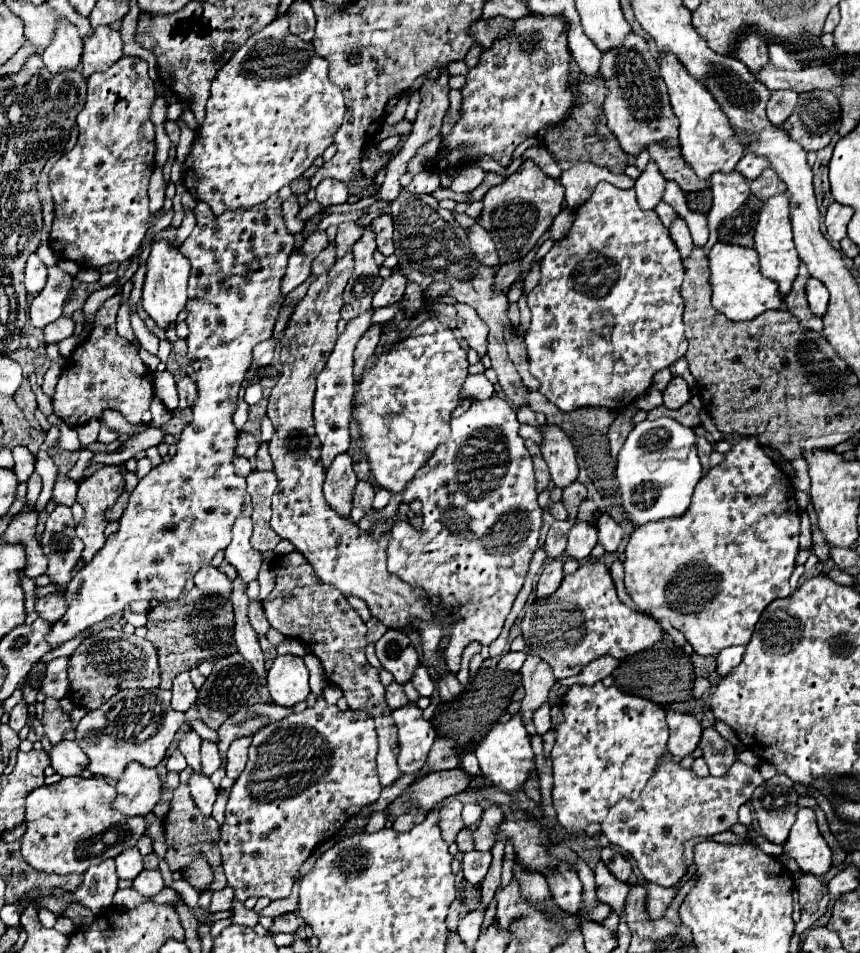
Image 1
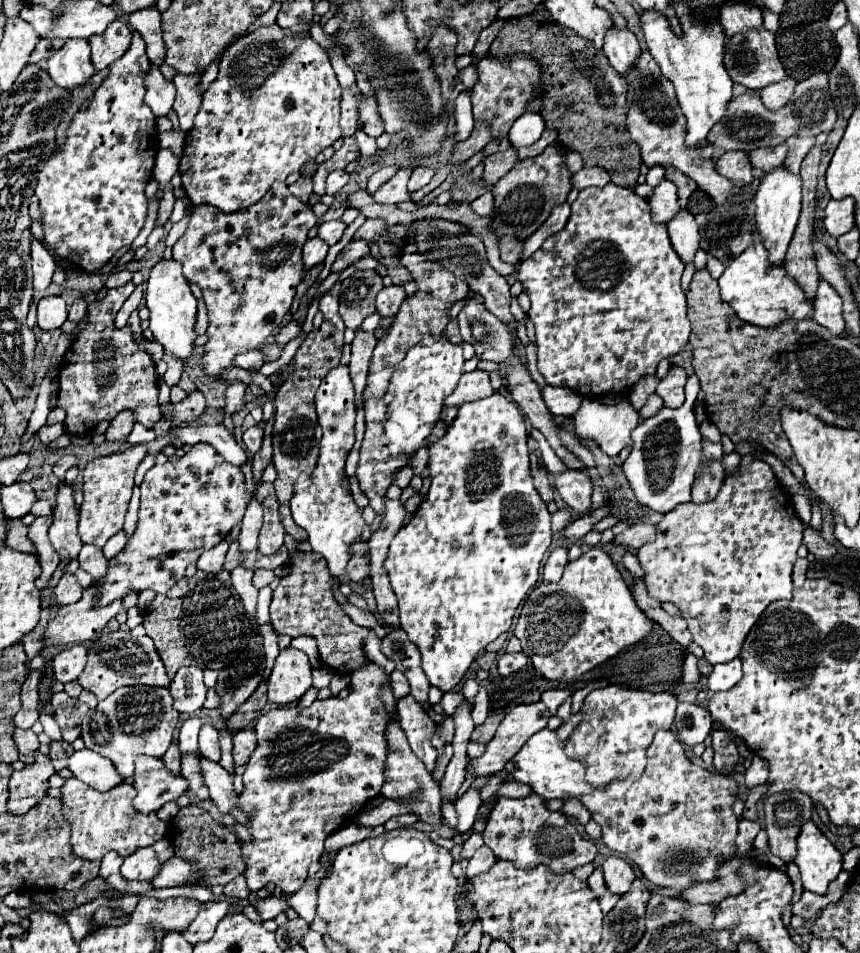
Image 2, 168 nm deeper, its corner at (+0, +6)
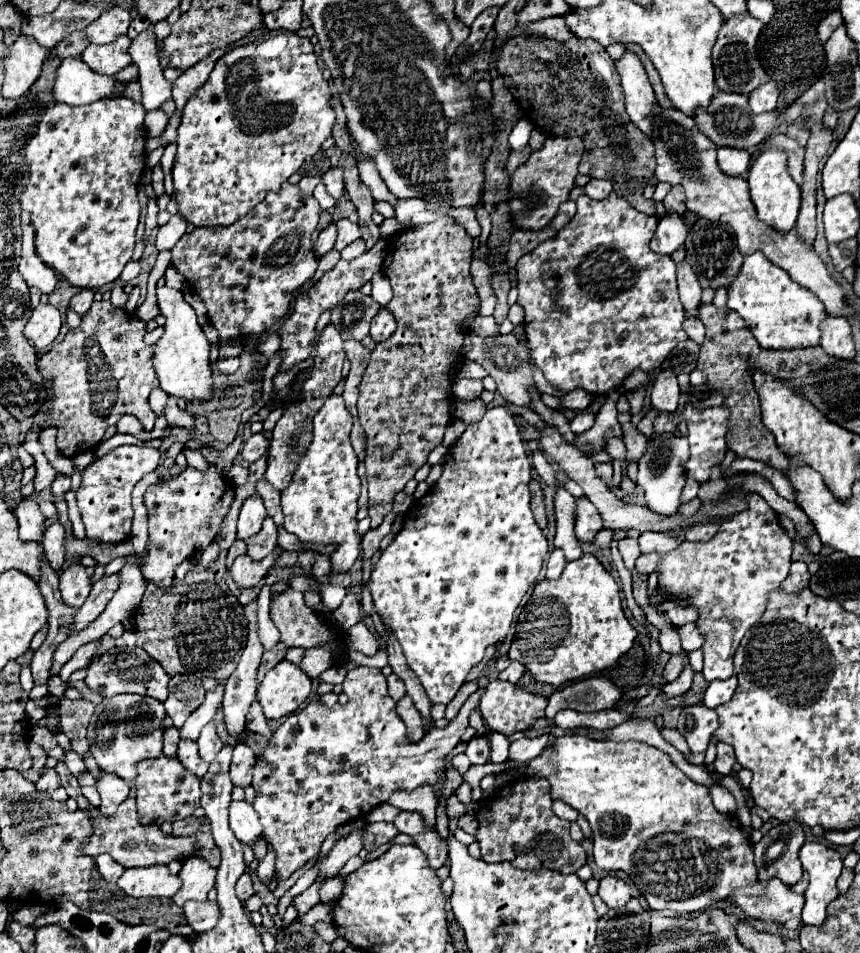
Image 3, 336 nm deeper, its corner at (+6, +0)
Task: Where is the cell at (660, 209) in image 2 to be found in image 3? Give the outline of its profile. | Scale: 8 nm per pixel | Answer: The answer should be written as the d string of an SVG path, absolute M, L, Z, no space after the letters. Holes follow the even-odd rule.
M669 212L659 218L657 230L655 230L649 246L657 254L673 254L679 246L683 246L685 236L687 236L687 228L685 228L681 216L677 216L675 212Z

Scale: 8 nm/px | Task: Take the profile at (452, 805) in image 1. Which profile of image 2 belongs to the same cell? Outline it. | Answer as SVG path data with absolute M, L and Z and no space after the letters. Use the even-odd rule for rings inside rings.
M469 788L457 802L457 816L459 816L459 832L467 834L477 818L479 806L481 806L481 796L479 796L479 788Z

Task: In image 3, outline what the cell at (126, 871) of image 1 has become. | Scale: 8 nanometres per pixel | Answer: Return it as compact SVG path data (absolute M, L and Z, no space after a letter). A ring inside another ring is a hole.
M153 864L147 868L127 868L119 876L117 886L135 898L171 898L181 888L181 880L173 876L165 864Z

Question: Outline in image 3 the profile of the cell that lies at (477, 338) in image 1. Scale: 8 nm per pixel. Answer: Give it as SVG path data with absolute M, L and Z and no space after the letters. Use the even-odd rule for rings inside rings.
M467 332L465 334L465 340L463 340L461 352L463 352L463 356L467 360L479 362L487 370L487 374L497 382L497 392L507 402L517 404L517 406L529 406L531 404L531 398L527 394L527 388L533 384L533 376L531 376L531 370L529 370L529 364L527 364L527 352L525 352L525 348L521 348L517 344L515 334L477 336L473 332Z

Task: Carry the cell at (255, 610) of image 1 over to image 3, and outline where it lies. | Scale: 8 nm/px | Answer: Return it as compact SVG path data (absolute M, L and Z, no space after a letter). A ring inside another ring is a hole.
M257 698L251 704L246 715L246 728L252 732L260 733L268 739L271 738L273 734L273 731L266 723L266 718Z

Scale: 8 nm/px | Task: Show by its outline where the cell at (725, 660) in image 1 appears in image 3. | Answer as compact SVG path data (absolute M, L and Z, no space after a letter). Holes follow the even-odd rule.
M731 676L727 680L713 680L713 682L709 682L709 686L705 690L703 704L707 708L715 708L719 704L725 704L731 700L735 688L737 688L737 676Z

